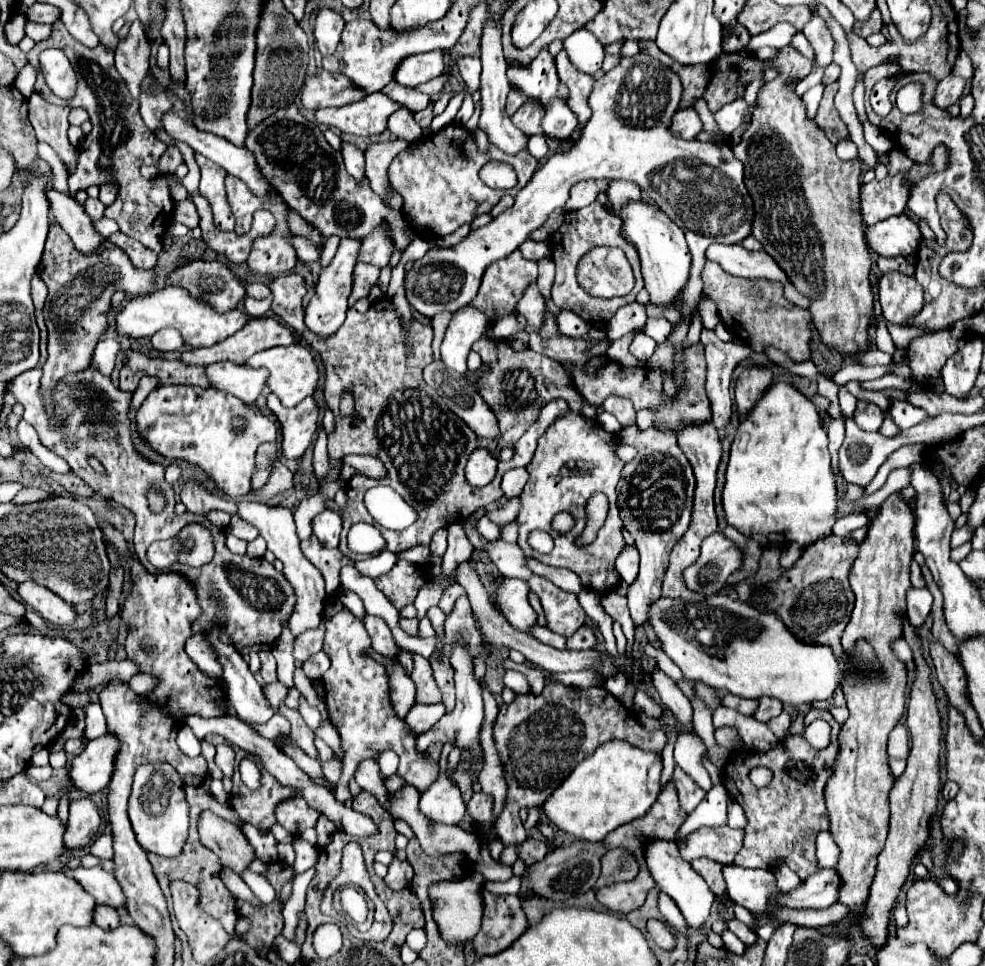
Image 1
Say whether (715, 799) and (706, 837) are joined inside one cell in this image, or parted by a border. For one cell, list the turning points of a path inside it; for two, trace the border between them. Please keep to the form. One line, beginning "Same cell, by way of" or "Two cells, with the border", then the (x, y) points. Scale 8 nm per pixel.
Two cells, with the border (678, 838), (683, 838), (685, 837), (685, 835), (695, 832), (696, 830), (699, 830), (703, 827), (718, 827), (727, 825)

